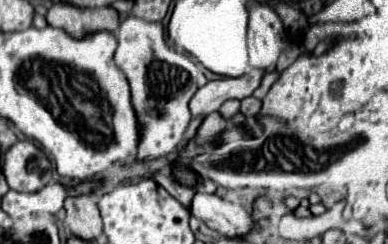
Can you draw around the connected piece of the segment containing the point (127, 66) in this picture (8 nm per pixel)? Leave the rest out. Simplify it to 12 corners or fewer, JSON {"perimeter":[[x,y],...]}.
{"perimeter":[[161,22],[115,32],[139,162],[173,152],[191,122],[197,64]]}

